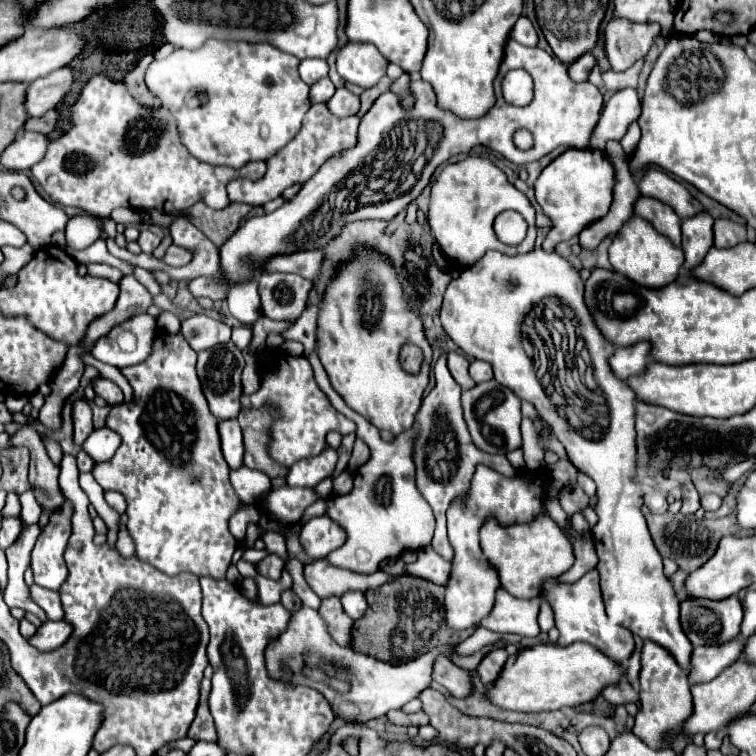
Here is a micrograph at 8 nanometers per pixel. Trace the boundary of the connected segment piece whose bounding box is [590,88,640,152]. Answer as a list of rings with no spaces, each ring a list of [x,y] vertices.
[[[634,88],[620,90],[610,96],[600,122],[594,126],[590,136],[590,148],[604,152],[610,140],[622,140],[630,122],[640,116],[640,98]]]

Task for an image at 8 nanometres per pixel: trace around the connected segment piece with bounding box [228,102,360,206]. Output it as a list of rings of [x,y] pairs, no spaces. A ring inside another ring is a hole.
[[[314,104],[306,118],[304,124],[300,128],[300,132],[276,154],[272,156],[272,160],[268,160],[268,170],[264,174],[264,178],[260,178],[258,182],[252,182],[248,178],[236,178],[228,184],[228,196],[234,202],[244,202],[250,206],[262,206],[274,198],[278,198],[288,186],[300,182],[304,184],[308,178],[312,178],[318,168],[336,152],[356,144],[356,130],[358,130],[360,118],[358,116],[346,116],[346,118],[338,118],[334,116],[328,106],[322,104]]]

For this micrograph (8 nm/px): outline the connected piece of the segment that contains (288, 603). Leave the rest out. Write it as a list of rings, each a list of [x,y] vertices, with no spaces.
[[[284,590],[284,592],[282,592],[280,604],[282,604],[290,614],[296,614],[296,612],[302,608],[302,600],[300,600],[292,590]]]

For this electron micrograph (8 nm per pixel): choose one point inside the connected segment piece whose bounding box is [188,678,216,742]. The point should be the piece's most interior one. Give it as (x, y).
(202, 728)

